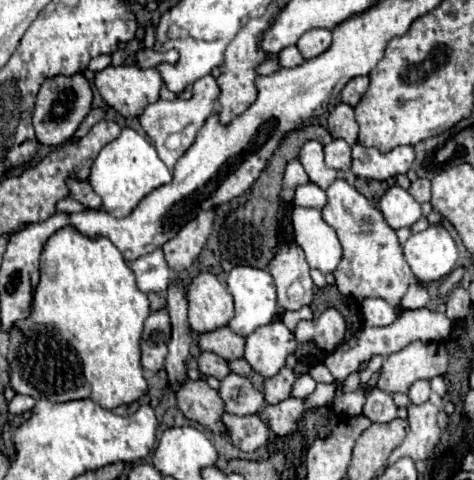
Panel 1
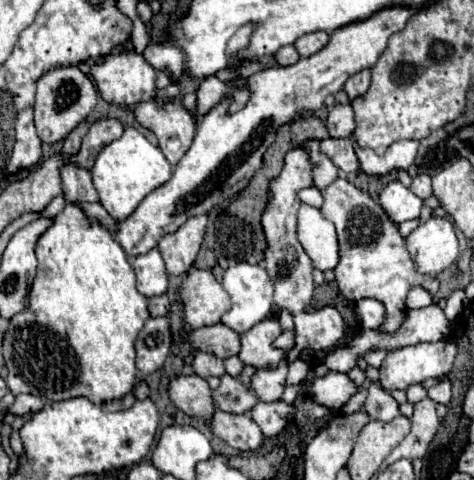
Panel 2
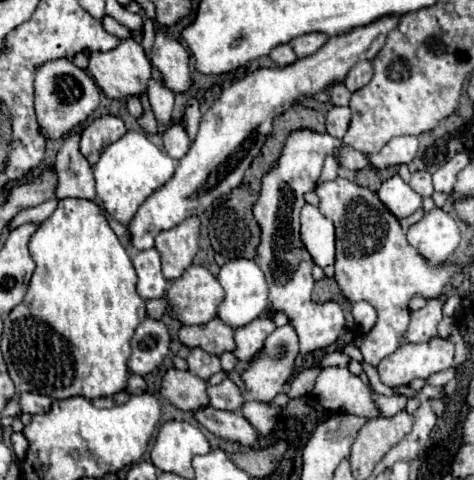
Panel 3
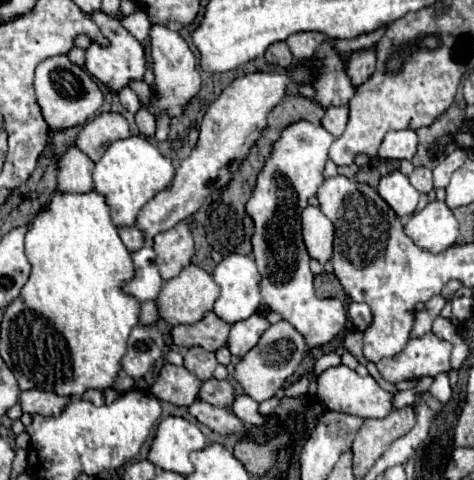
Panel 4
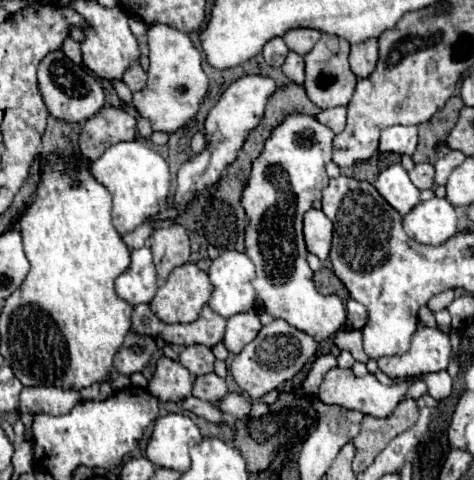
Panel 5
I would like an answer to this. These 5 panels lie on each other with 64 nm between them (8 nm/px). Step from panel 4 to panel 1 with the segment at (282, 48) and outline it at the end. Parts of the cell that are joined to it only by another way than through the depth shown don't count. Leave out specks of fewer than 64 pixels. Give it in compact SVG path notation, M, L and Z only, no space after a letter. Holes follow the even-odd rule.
M296 46L284 48L284 50L278 54L278 58L280 58L280 64L282 64L284 68L294 68L294 66L300 66L300 64L304 62L304 58L302 58L302 54L300 54L300 50L298 50Z

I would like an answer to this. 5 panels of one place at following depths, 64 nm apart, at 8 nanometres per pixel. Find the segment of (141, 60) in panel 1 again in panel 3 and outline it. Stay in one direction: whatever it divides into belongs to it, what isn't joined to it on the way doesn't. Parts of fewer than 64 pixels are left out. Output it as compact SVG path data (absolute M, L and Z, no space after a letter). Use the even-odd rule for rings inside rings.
M156 32L156 40L150 52L150 62L164 76L164 86L174 92L186 92L190 88L190 54L180 40L170 38L164 32Z

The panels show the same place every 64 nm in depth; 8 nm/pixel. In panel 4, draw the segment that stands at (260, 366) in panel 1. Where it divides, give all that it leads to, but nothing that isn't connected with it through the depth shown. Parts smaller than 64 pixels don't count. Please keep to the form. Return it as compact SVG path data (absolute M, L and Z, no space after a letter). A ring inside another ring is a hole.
M254 314L248 320L232 324L230 338L228 338L228 350L232 352L232 356L242 358L248 350L252 350L258 344L260 336L268 330L268 326L270 324L266 316L262 314Z

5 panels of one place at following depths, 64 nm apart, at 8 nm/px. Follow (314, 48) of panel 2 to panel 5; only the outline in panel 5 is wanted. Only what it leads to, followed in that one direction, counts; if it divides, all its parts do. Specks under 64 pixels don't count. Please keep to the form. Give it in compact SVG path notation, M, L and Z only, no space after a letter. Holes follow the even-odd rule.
M298 28L298 30L286 32L286 34L284 34L284 42L286 42L286 46L288 46L292 52L304 56L304 54L308 54L308 52L312 50L312 46L320 40L320 36L322 36L322 32L318 32L318 30Z

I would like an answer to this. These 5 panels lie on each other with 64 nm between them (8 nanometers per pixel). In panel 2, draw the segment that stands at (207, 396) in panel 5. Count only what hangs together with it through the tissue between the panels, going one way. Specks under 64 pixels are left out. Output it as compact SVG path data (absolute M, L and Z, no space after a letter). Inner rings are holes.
M224 374L220 378L220 386L214 390L214 402L218 410L230 412L230 414L246 414L250 412L260 400L252 392L252 388L244 386L238 378Z

